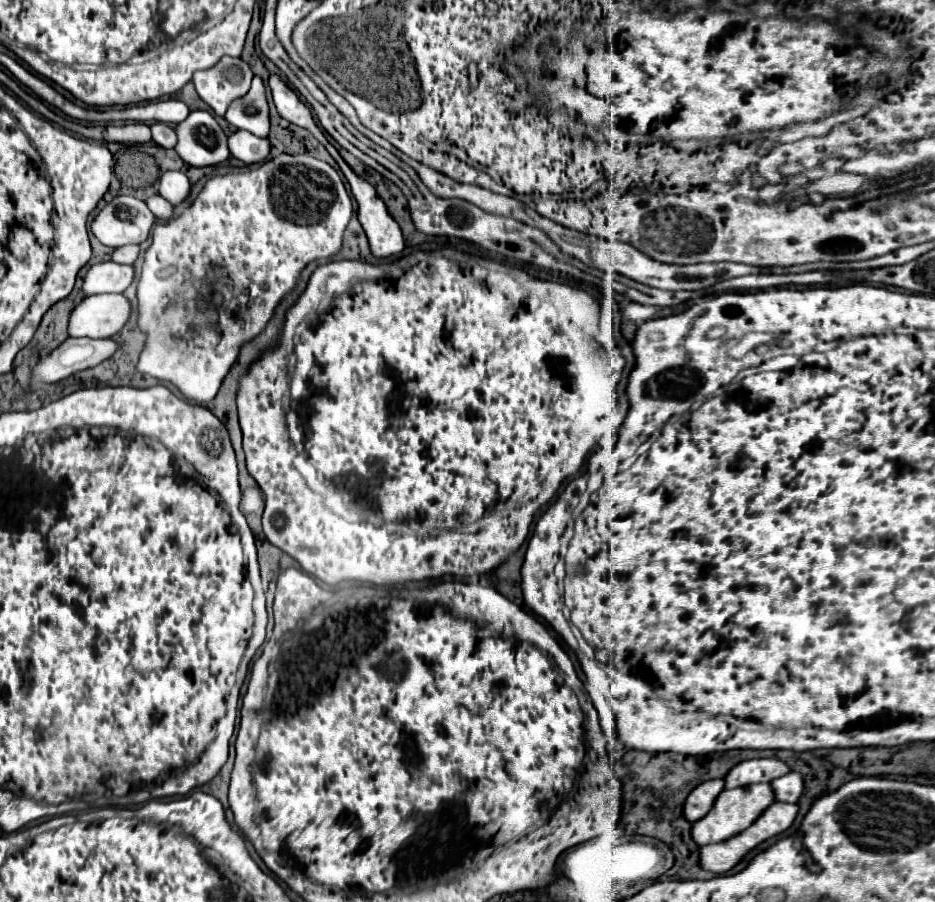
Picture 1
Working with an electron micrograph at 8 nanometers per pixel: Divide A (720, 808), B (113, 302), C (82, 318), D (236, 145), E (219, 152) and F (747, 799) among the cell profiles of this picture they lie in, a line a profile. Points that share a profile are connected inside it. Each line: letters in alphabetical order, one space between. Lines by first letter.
A F
B C
D
E

